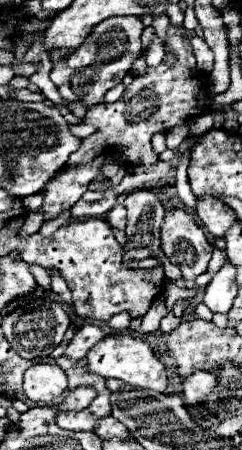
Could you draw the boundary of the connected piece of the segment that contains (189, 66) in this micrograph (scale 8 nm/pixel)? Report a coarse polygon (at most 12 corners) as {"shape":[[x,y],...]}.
{"shape":[[183,29],[115,103],[93,105],[47,183],[45,223],[67,213],[105,163],[151,167],[155,133],[203,113],[207,89]]}

